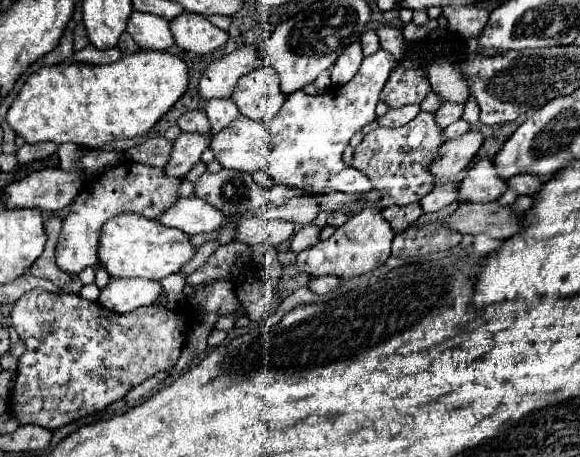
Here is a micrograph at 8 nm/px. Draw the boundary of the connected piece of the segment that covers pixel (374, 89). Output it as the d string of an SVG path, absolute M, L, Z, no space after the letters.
M379 50L373 56L363 58L363 64L353 80L337 88L335 94L309 96L305 92L293 92L271 122L255 122L247 116L239 116L233 124L229 124L229 128L223 128L213 136L211 150L215 160L223 168L239 172L253 174L261 170L273 178L275 184L289 184L309 192L339 190L357 194L373 190L373 184L361 172L351 172L343 164L341 154L355 132L377 120L375 106L395 64L393 54Z

